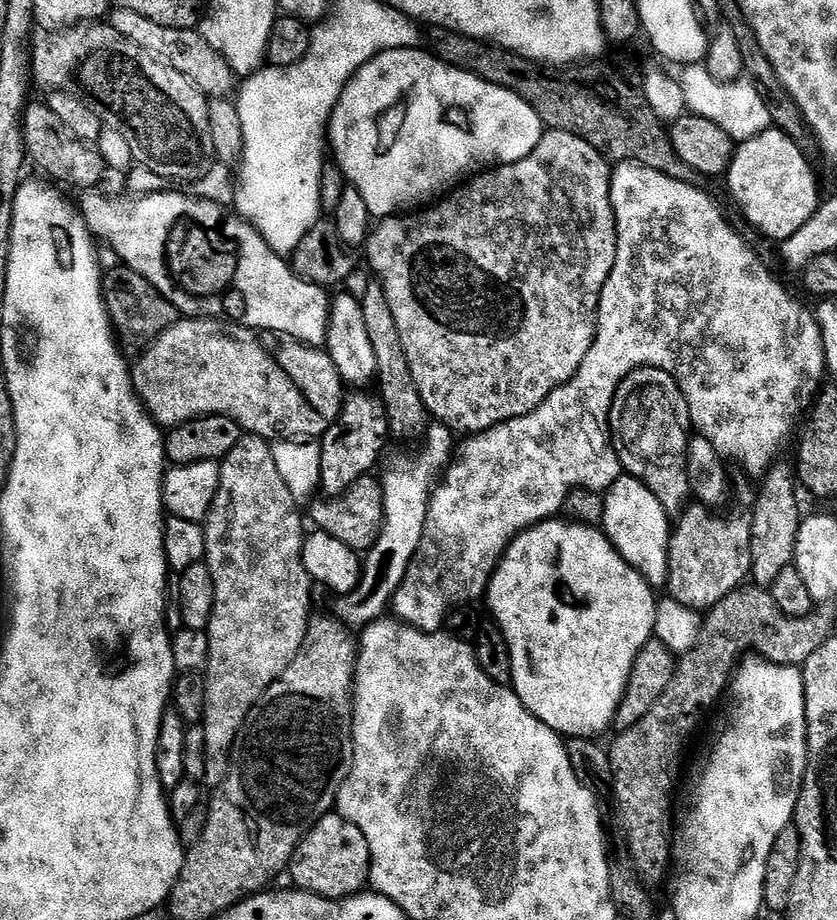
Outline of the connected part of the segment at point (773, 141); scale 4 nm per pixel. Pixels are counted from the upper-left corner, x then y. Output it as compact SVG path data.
M771 126L762 133L741 141L729 161L724 174L726 186L732 199L740 207L740 212L761 232L764 236L769 236L775 242L789 240L795 232L802 230L806 223L818 207L818 186L812 174L812 170L802 154L799 146L791 139L784 130Z

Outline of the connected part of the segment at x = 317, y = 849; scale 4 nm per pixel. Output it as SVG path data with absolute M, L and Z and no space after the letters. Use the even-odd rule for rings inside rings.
M329 812L314 824L311 825L310 836L301 839L292 853L290 872L292 868L292 880L296 883L293 885L301 892L328 902L347 900L365 891L362 882L366 877L368 852L359 830L347 824L335 812Z

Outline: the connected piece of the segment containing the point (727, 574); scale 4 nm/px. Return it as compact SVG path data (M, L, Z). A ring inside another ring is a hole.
M690 507L683 513L683 516L680 525L674 528L668 541L666 592L669 597L688 609L707 610L740 588L736 583L736 576L740 576L740 564L736 564L736 552L732 552L732 544L728 544L728 532L720 528L720 518L713 515L711 511L706 516L700 516L700 512L694 512Z

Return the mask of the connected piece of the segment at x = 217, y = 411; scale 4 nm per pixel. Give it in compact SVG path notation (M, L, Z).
M200 318L178 320L177 324L169 323L145 347L149 348L137 358L136 365L134 362L130 368L135 395L161 429L171 430L177 424L187 424L201 416L223 416L225 420L231 420L237 429L265 436L268 440L276 440L279 436L308 438L308 428L312 428L312 424L308 424L308 408L304 408L304 400L296 396L296 388L280 376L280 368L276 368L260 348L240 344L240 336L236 334L223 336L210 325L203 324Z

